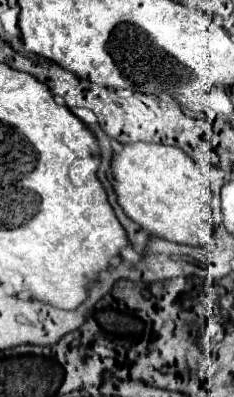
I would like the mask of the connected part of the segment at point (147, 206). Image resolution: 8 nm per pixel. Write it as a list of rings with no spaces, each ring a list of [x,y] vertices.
[[[130,142],[124,144],[120,152],[114,152],[110,162],[110,184],[116,192],[118,204],[122,206],[124,214],[140,224],[148,234],[160,236],[170,242],[188,244],[188,246],[206,246],[210,244],[212,236],[212,188],[200,168],[192,162],[188,154],[184,154],[176,146],[164,144],[146,144],[146,142]]]

